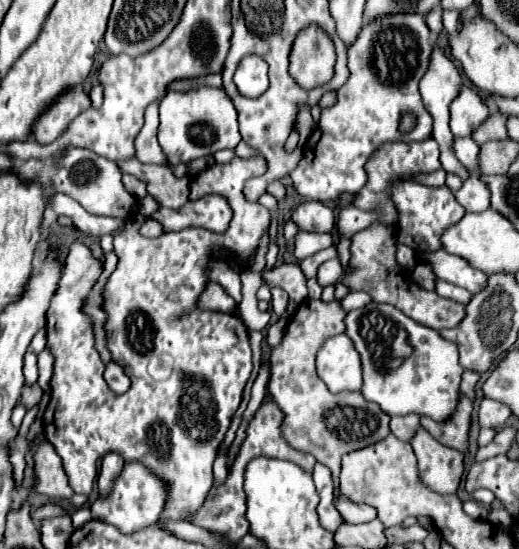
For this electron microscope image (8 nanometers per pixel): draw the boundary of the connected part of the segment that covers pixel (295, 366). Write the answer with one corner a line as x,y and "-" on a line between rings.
306,299
288,321
288,333
282,345
272,349
272,377
268,391
284,413
282,433
294,447
308,451
316,461
330,467
334,483
338,483
342,455
368,447
390,435
390,417
382,413
376,403
370,403
362,393
332,395
316,375
316,353
326,339
344,333
346,311
338,301
324,303
320,299

